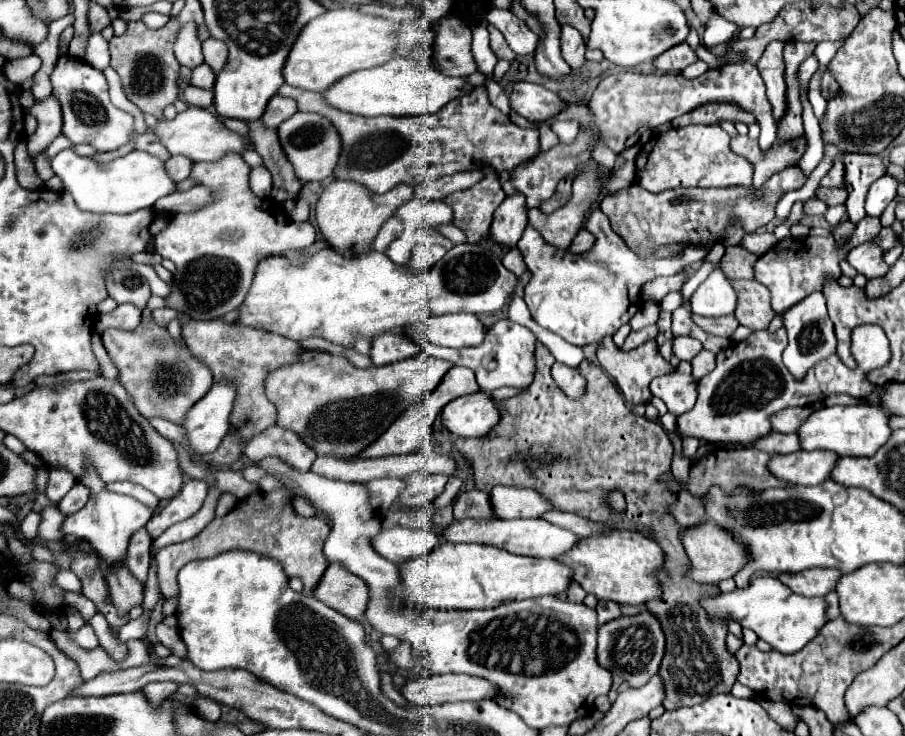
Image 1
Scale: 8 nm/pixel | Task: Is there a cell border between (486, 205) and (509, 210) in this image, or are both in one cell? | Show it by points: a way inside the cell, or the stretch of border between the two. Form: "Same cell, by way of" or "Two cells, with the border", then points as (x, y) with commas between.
Two cells, with the border (488, 239), (489, 230), (493, 221), (494, 213), (496, 212), (496, 209), (504, 202), (504, 199), (506, 199), (507, 196)

